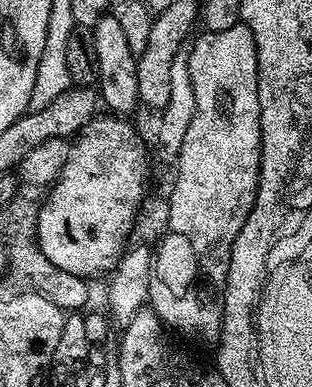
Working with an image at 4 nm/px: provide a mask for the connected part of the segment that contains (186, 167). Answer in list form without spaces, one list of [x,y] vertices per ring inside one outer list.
[[[243,22],[230,26],[230,30],[204,32],[198,36],[191,41],[192,48],[190,44],[187,49],[196,109],[186,130],[186,138],[182,138],[178,174],[166,217],[166,225],[180,239],[180,244],[176,244],[175,234],[168,232],[161,238],[160,245],[155,245],[147,303],[165,328],[177,337],[185,336],[188,340],[215,345],[224,327],[224,283],[228,277],[234,238],[238,238],[238,230],[242,230],[260,188],[260,109],[256,106],[232,108],[225,114],[224,124],[216,124],[220,120],[220,92],[244,92],[247,88],[249,91],[256,83],[258,58],[254,34]]]

